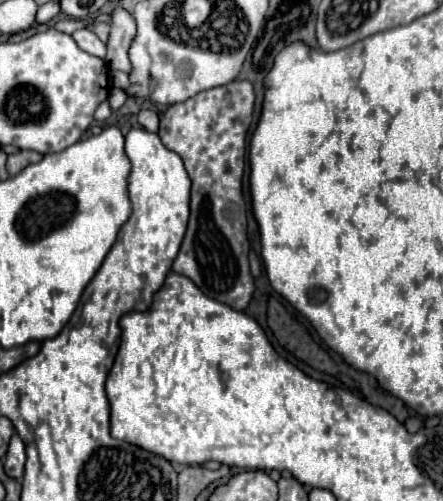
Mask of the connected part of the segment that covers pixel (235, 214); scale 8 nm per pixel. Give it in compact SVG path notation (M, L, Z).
M247 80L231 82L219 88L199 92L197 96L185 102L169 106L167 112L161 116L161 128L159 128L161 142L183 158L185 170L193 182L191 218L189 218L189 226L185 232L181 250L177 258L173 260L173 270L177 274L191 278L205 296L211 296L213 300L219 300L235 310L245 310L255 292L253 276L249 272L249 258L247 258L249 254L247 214L245 214L245 200L241 192L241 178L245 168L245 134L251 124L253 102L255 102L255 94L253 94L251 82Z

